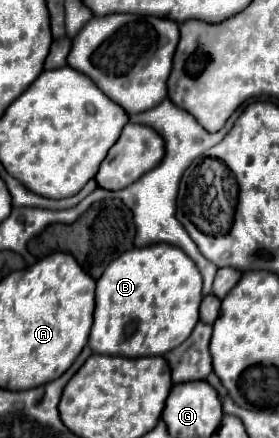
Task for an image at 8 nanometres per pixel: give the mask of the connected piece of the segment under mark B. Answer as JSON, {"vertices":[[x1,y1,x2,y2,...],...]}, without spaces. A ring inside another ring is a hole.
{"vertices":[[157,243,125,251,107,265,97,281,95,321,89,347,99,355,121,355,131,359,165,355,191,335,199,321,201,299,201,275,195,263,175,245],[131,321,137,321,137,331,125,337,125,327]]}

